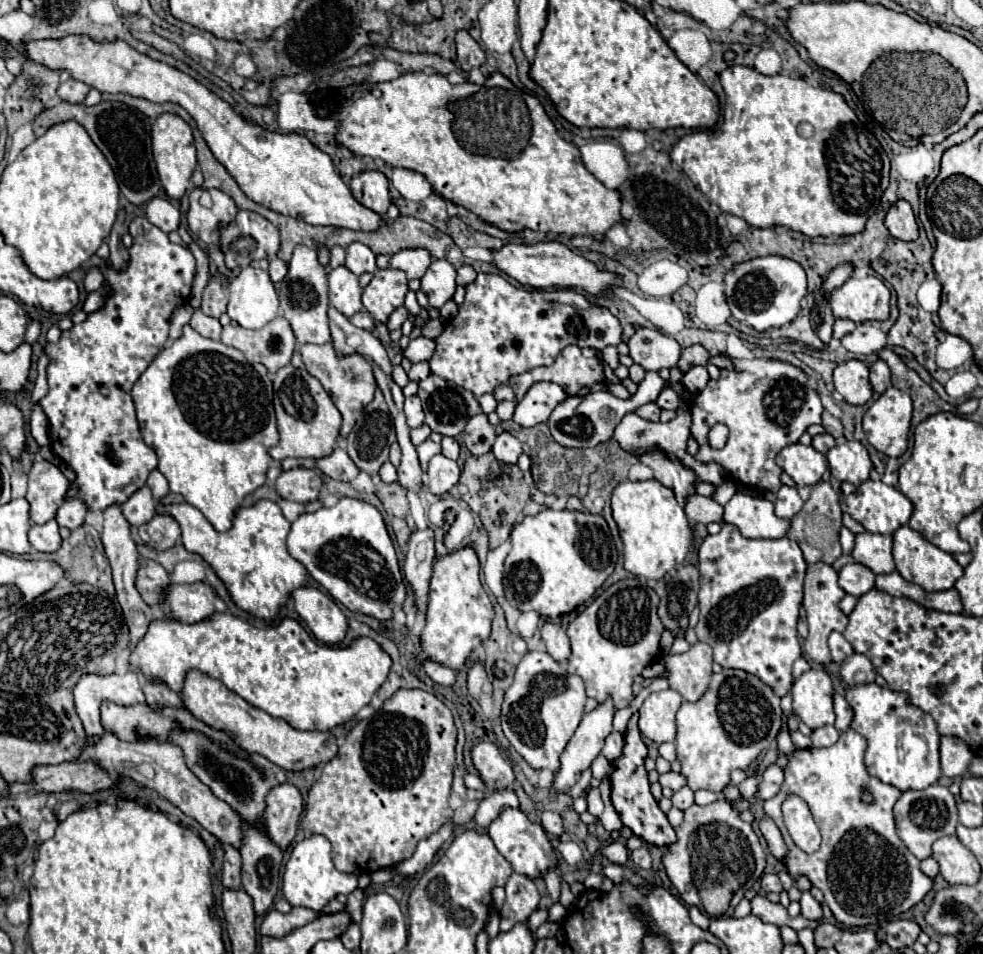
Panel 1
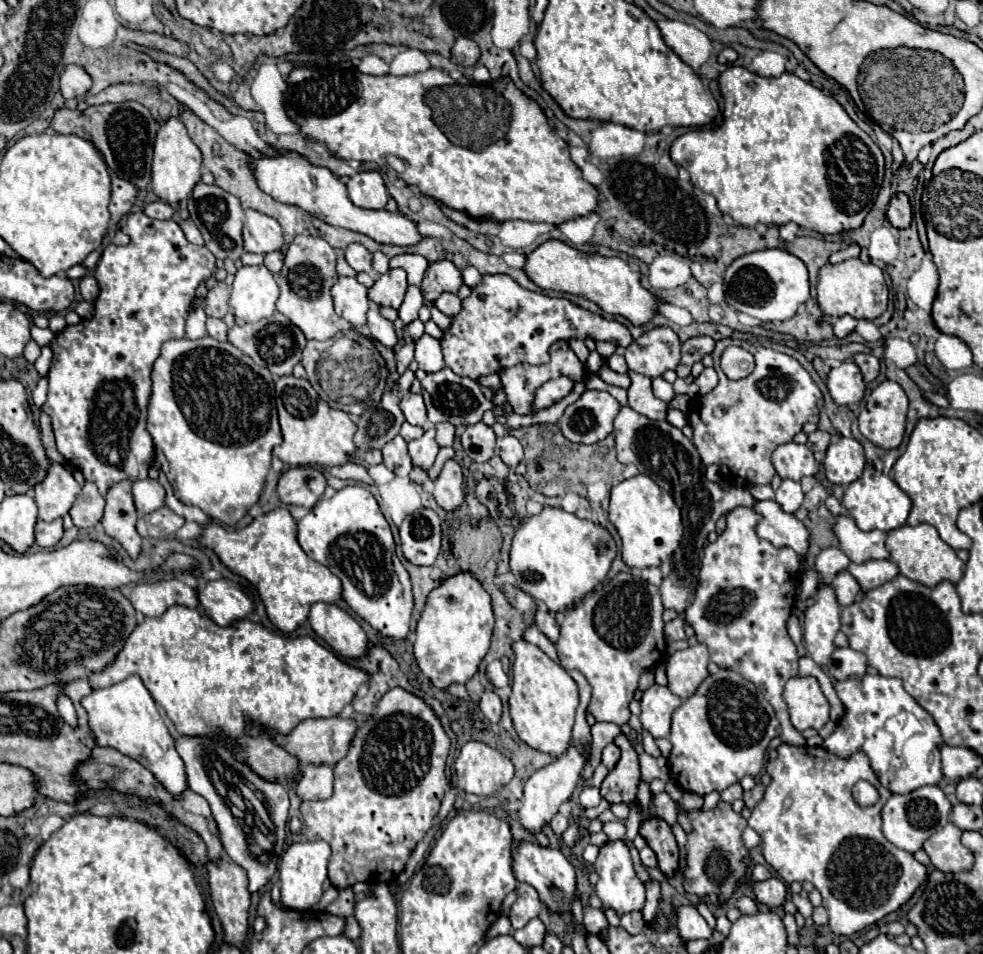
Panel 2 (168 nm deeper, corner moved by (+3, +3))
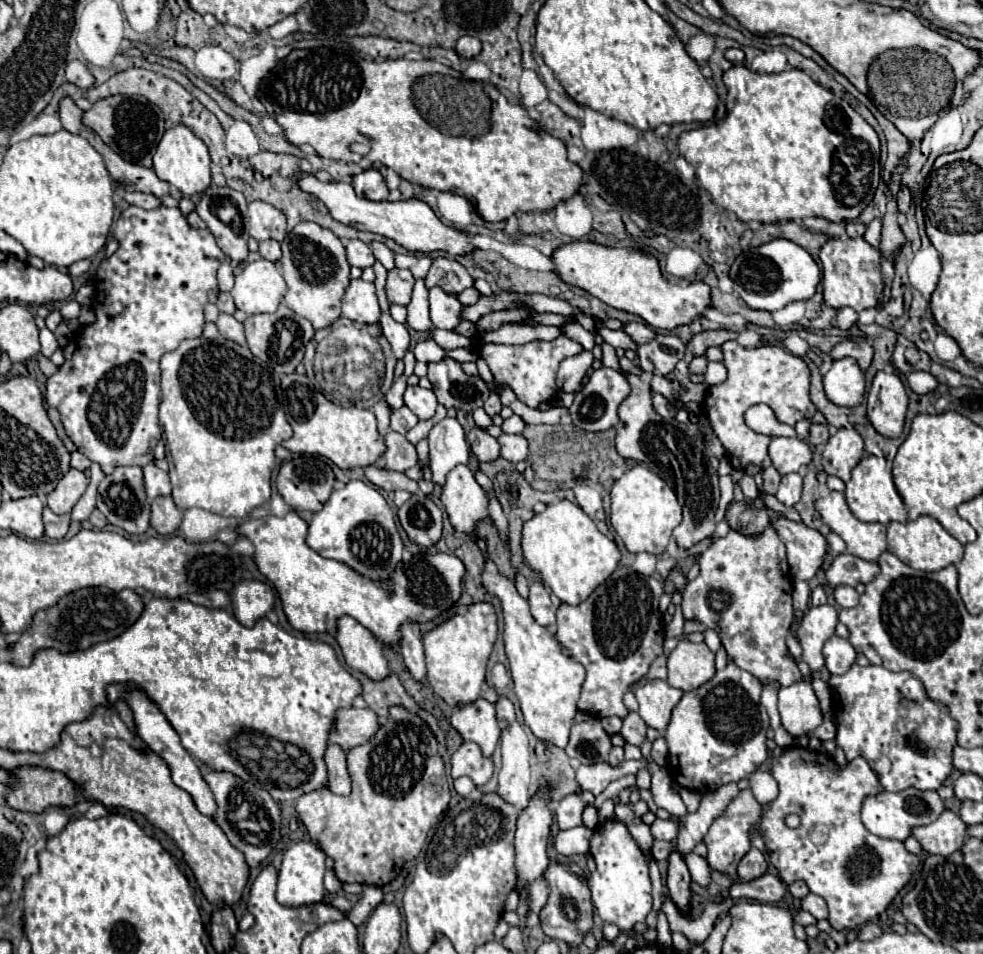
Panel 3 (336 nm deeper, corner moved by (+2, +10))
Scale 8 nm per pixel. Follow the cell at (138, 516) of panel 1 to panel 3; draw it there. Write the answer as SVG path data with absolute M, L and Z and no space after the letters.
M149 462L145 468L145 490L149 500L157 498L157 496L171 496L171 482L169 482L169 474L163 472L161 468L155 466L155 462Z

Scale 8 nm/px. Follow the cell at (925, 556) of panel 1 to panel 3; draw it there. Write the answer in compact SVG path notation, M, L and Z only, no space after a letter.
M919 516L917 520L907 520L907 522L889 522L887 524L887 542L889 542L889 552L901 558L907 566L923 572L937 572L943 570L945 566L959 564L963 558L963 544L957 542L935 518L931 516Z

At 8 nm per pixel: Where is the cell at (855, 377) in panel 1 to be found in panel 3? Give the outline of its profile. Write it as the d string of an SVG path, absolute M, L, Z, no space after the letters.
M841 358L823 376L823 388L833 404L851 408L865 396L865 376L853 358Z

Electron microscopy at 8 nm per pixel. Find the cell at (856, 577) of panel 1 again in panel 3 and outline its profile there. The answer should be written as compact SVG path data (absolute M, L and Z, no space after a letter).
M839 586L839 588L835 588L833 596L835 596L835 600L837 600L837 604L841 608L853 608L859 602L859 594L851 586Z

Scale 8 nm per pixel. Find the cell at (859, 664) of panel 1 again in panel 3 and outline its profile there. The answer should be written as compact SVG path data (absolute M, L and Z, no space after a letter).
M831 636L823 646L823 656L825 656L825 666L831 674L843 674L855 662L857 652L847 640L839 636Z

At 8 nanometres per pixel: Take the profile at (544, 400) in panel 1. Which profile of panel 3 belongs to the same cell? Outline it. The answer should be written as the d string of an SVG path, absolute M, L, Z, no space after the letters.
M581 352L577 356L565 358L557 372L557 386L563 392L577 392L581 388L581 380L587 374L587 370L593 364L593 356L589 358L589 352Z

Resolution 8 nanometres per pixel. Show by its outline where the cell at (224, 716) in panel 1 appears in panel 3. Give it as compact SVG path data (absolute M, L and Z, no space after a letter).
M341 708L335 714L335 726L331 730L329 742L339 744L343 750L351 750L353 746L365 744L379 726L379 716L365 708Z

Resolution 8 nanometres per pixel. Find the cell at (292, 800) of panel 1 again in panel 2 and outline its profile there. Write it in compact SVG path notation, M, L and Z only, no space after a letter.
M308 765L302 769L302 777L296 783L296 795L300 799L328 799L332 795L332 769L326 765Z

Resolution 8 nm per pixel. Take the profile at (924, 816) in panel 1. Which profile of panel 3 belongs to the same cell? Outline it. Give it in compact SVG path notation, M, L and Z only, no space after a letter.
M905 788L903 792L883 790L883 792L867 796L863 800L861 818L863 818L863 824L869 832L873 832L881 838L905 840L907 836L911 836L911 828L931 824L933 820L937 820L941 816L943 810L945 810L945 804L939 798L939 794L933 790L917 790L917 788Z

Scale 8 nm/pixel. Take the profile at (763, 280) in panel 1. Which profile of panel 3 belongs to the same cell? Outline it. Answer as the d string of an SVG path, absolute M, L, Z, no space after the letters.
M777 238L737 256L729 276L733 280L735 292L745 300L749 308L773 312L785 308L795 300L809 300L817 290L821 270L807 250L803 250L791 240Z

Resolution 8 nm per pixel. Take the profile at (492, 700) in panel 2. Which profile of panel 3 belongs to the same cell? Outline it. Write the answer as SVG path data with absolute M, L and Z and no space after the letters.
M499 698L499 702L495 704L495 710L497 710L497 720L499 720L499 726L501 730L505 730L511 722L515 722L515 708L511 704L509 698Z

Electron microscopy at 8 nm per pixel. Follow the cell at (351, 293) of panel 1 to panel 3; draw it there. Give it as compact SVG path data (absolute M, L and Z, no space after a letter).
M351 280L349 288L343 296L343 316L361 322L361 324L377 324L381 318L381 308L377 302L375 286L365 280Z

